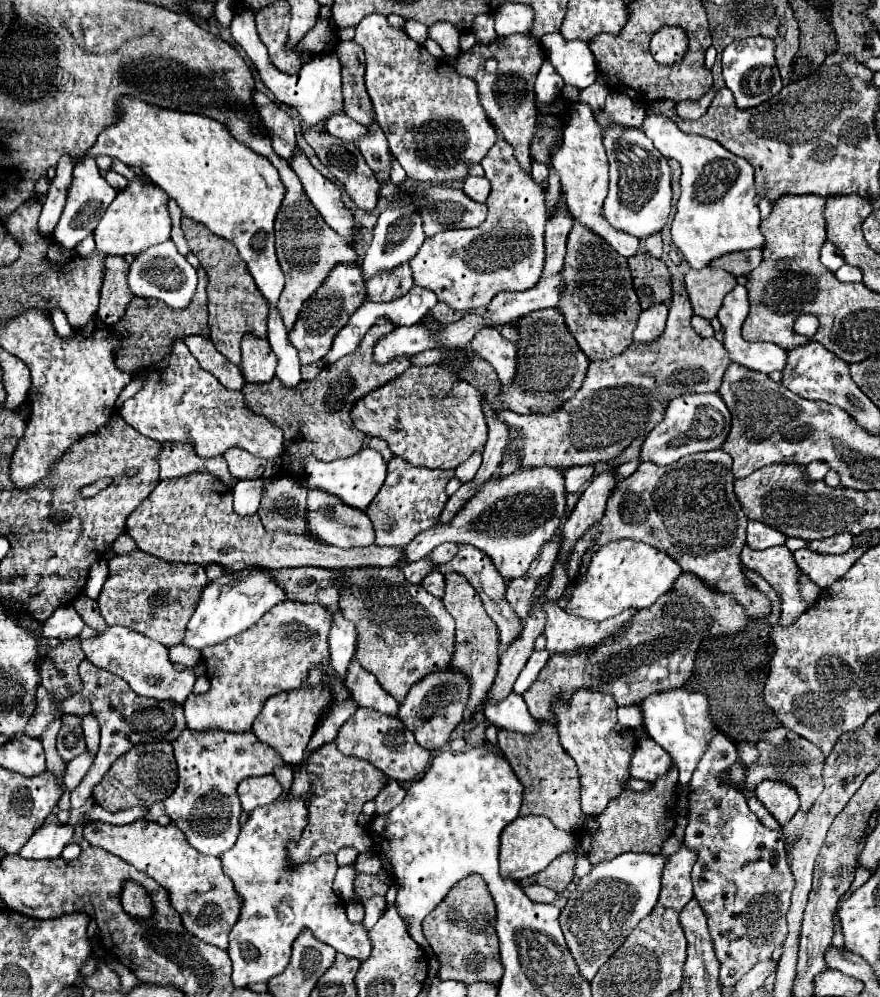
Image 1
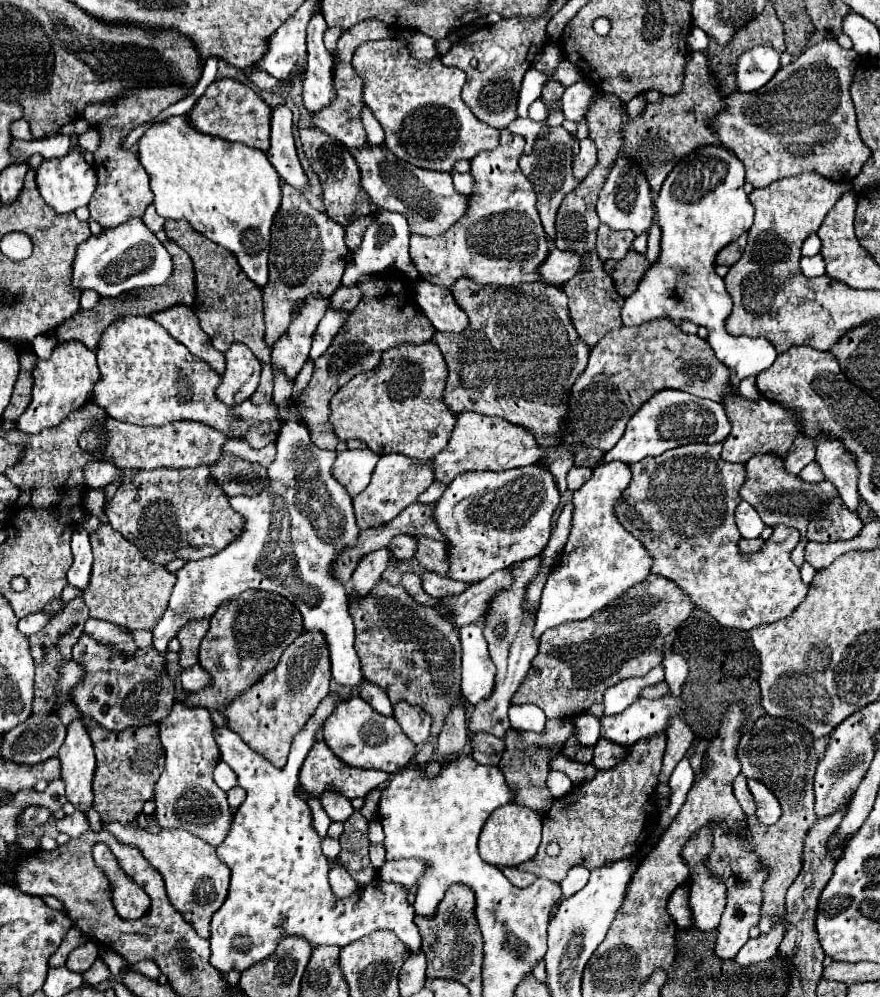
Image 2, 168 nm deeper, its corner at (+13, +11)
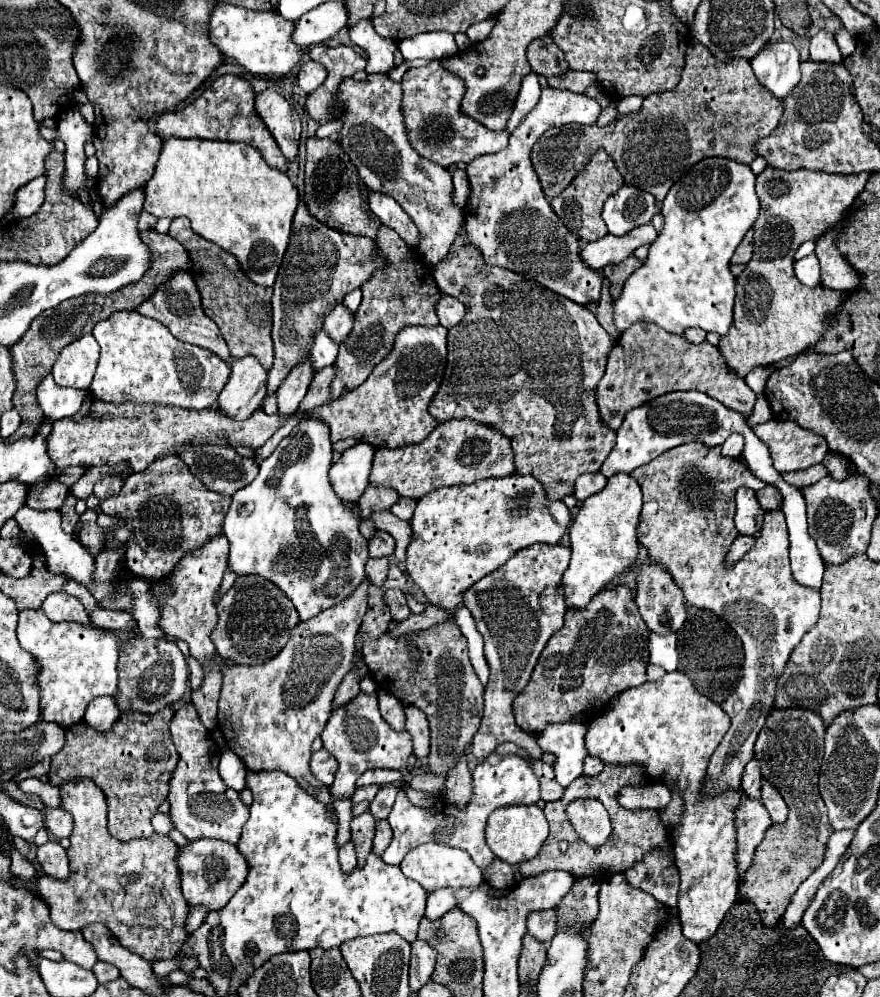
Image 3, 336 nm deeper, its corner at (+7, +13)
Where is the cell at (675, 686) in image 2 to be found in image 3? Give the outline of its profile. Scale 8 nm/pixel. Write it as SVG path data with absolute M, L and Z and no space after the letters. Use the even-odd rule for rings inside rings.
M649 555L639 559L635 583L637 583L635 585L635 605L651 631L669 633L669 631L675 631L683 625L685 615L687 615L685 605L683 605L683 591L679 589L679 585L675 585L673 577L669 575L669 571L665 571L661 567L659 561L651 559Z

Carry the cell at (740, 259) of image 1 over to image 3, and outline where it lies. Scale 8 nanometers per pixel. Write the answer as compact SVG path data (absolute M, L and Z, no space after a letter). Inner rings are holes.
M749 231L745 237L743 237L743 241L741 241L741 245L737 247L737 251L735 251L735 255L733 255L733 263L749 263L749 259L751 259L751 253L753 253L753 231Z

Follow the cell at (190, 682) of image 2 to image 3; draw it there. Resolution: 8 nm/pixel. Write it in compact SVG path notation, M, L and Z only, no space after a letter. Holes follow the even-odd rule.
M369 579L347 601L295 625L283 651L267 663L223 669L217 727L227 747L243 761L247 771L283 771L323 803L331 803L331 795L309 771L311 743L325 729L333 709L333 695L341 679L351 671L355 635L367 611L367 587Z

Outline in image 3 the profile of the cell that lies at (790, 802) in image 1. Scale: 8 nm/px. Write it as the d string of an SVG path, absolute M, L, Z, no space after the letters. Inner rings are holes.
M765 781L761 793L763 793L761 801L763 801L763 805L767 807L767 811L771 813L773 823L783 823L783 821L787 819L787 805L785 805L783 797L779 795L779 791L777 791L775 787L771 787L769 781Z

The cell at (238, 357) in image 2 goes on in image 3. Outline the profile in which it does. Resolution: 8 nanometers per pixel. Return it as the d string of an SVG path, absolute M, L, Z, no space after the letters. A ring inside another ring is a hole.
M255 357L235 359L231 365L231 377L219 393L219 411L231 419L249 419L265 399L267 371Z

